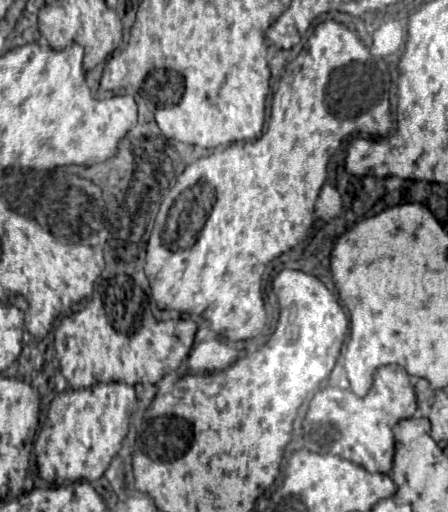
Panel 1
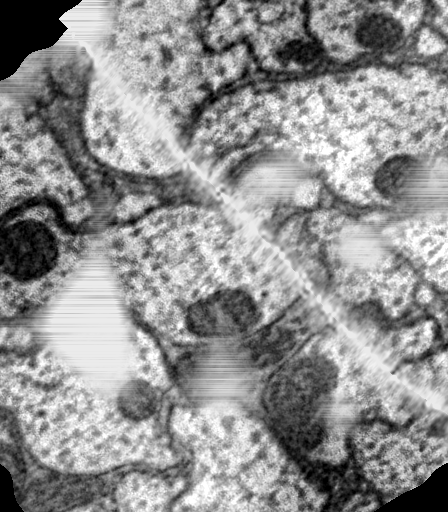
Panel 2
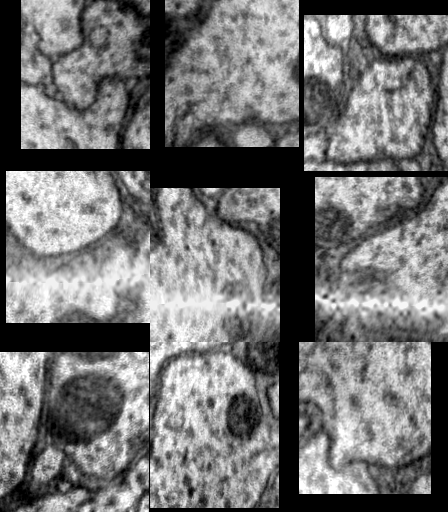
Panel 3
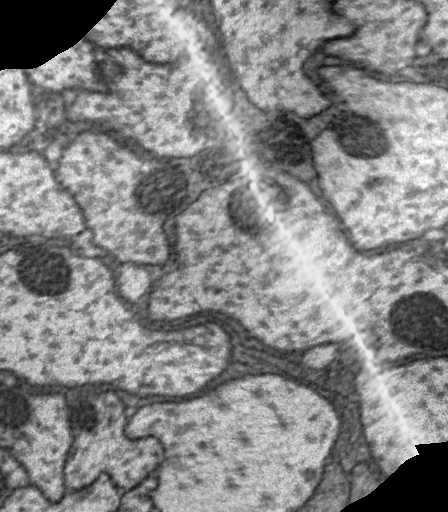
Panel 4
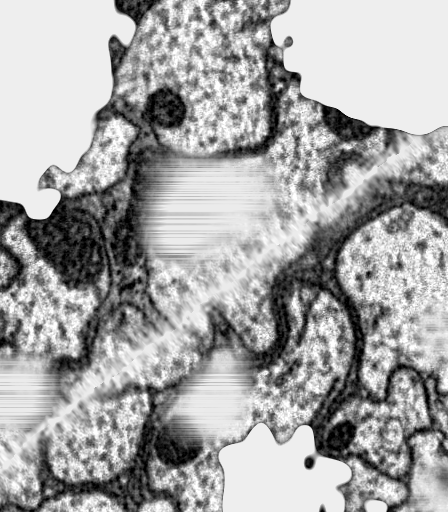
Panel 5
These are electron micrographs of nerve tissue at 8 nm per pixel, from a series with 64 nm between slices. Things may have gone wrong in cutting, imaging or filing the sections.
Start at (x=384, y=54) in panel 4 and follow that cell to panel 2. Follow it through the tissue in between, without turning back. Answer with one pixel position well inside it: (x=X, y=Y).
(x=143, y=499)

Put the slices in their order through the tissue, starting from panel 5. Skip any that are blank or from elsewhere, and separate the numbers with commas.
5, 2, 3, 4, 1

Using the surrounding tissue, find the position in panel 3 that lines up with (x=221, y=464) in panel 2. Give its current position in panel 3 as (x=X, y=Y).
(x=340, y=381)

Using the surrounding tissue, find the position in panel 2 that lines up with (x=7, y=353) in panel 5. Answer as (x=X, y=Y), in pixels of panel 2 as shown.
(x=412, y=364)

